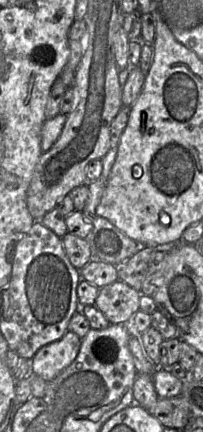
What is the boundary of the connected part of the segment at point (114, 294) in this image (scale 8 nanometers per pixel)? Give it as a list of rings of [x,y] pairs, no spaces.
[[[121,280],[99,289],[95,306],[111,324],[130,324],[140,310],[140,291]]]

